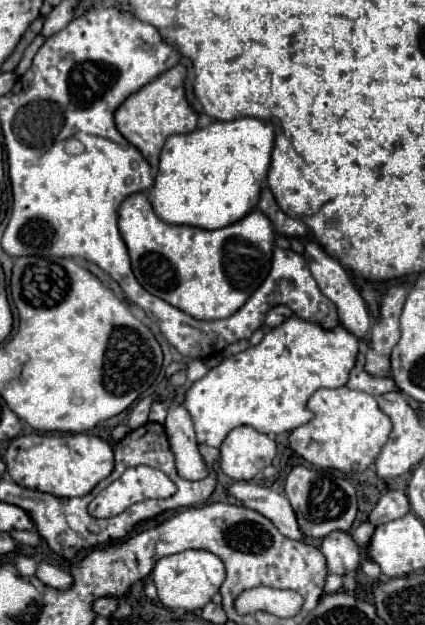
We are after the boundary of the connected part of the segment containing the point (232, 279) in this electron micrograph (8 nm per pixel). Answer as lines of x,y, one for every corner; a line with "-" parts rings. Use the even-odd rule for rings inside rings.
134,193
128,199
124,199
120,205
118,229
122,233
122,239
126,241
132,259
132,269
140,285
148,293
168,301
170,305
182,309
194,319
212,321
212,319
226,319
234,315
246,303
246,299
260,287
260,279
264,281
270,271
274,229
270,219
262,211
252,211
232,225
208,231
190,225
164,223
160,217
156,217
148,197
144,193

